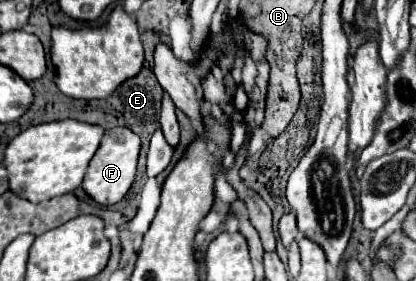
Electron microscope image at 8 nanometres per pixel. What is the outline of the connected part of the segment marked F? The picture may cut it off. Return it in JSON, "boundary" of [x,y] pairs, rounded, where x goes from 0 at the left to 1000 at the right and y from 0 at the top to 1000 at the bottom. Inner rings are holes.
{"boundary":[[[279,448],[279,456],[255,463],[236,541],[216,569],[216,591],[212,591],[212,612],[202,626],[197,669],[236,726],[260,733],[260,726],[288,719],[303,698],[303,683],[313,676],[317,648],[322,648],[327,591],[332,591],[332,548],[337,548],[337,484],[332,477],[322,477],[313,456],[298,456],[298,448]]]}

